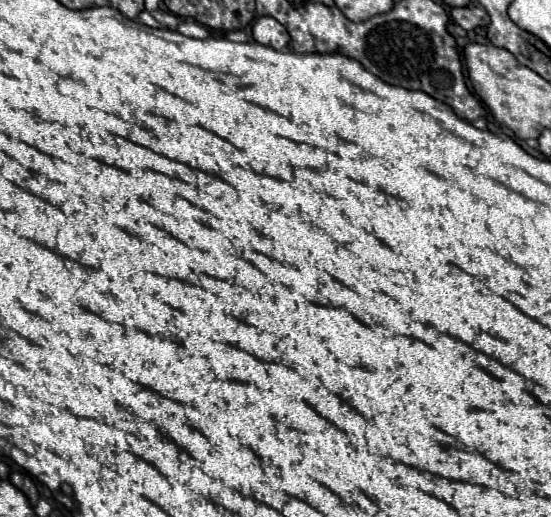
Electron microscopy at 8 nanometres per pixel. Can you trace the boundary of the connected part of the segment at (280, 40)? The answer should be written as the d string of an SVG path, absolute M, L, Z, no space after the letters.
M270 16L258 18L254 28L252 28L252 34L254 34L254 40L258 44L266 44L270 48L286 50L290 44L290 34L286 32L286 28Z

